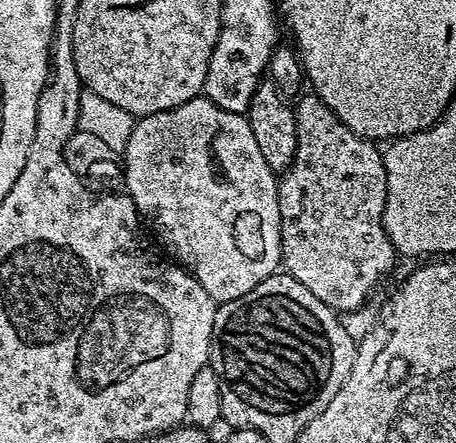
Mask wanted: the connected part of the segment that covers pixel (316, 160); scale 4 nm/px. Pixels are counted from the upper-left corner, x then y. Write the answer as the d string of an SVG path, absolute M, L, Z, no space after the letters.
M305 94L299 95L293 105L293 110L294 121L296 122L296 154L292 158L289 170L281 173L278 182L280 230L282 231L281 267L284 269L285 275L296 278L296 282L308 286L308 290L312 290L312 294L316 294L316 298L320 298L320 302L324 302L335 312L339 314L354 312L369 301L366 299L369 298L370 291L393 270L394 260L396 261L394 247L382 225L384 202L386 201L386 191L388 190L382 152L375 141L365 140L362 136L357 136L352 130L348 130L348 126L344 126L344 122L340 122L340 118L336 118L336 114L332 114L332 110L328 110L328 106L324 106L324 102L318 96L313 94L307 94L307 96Z

